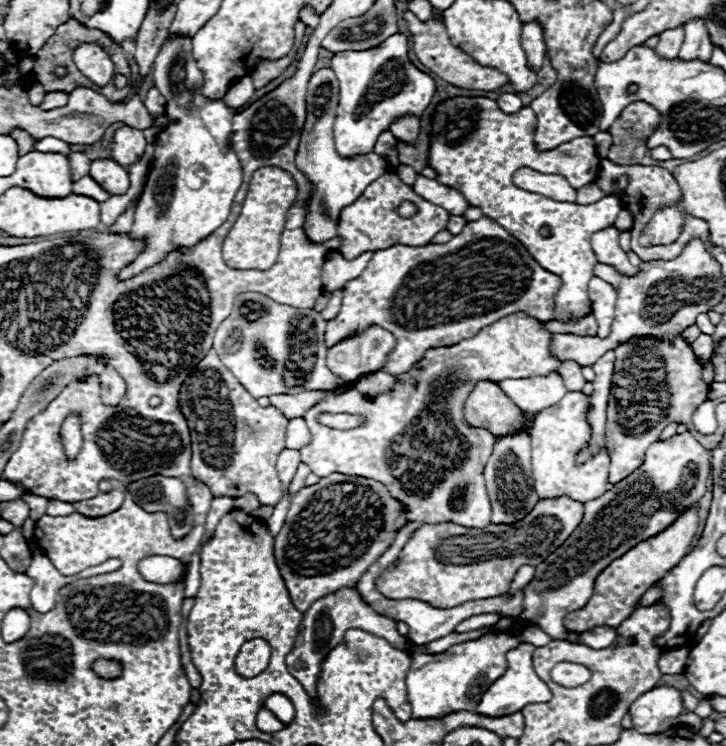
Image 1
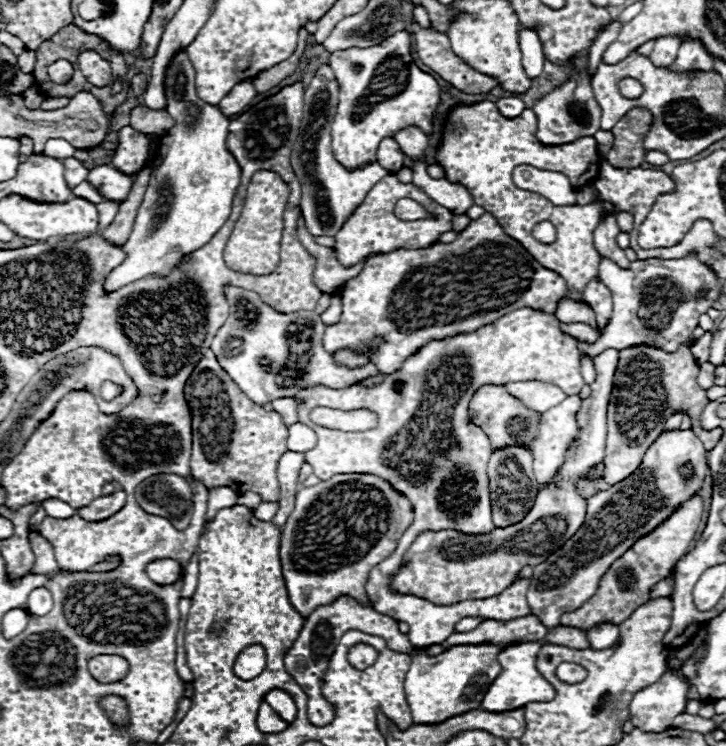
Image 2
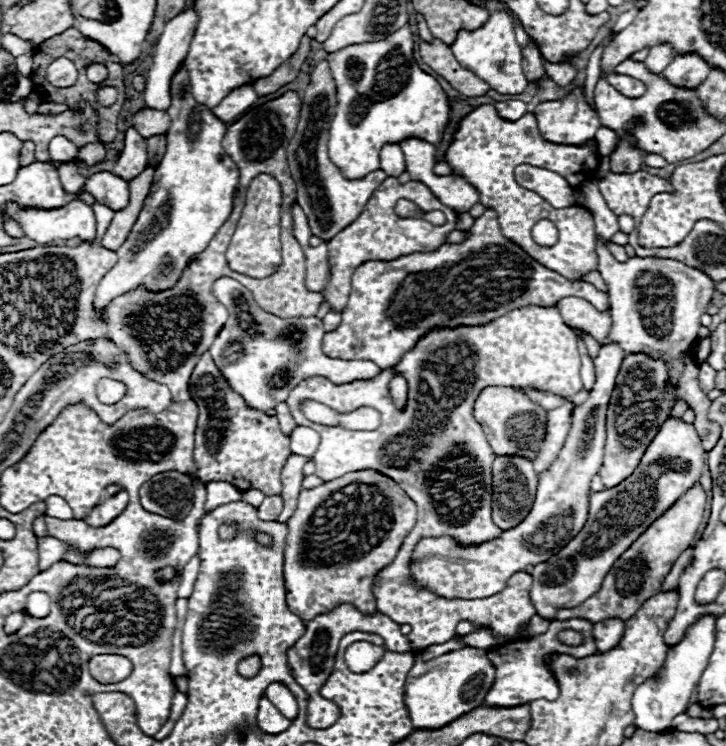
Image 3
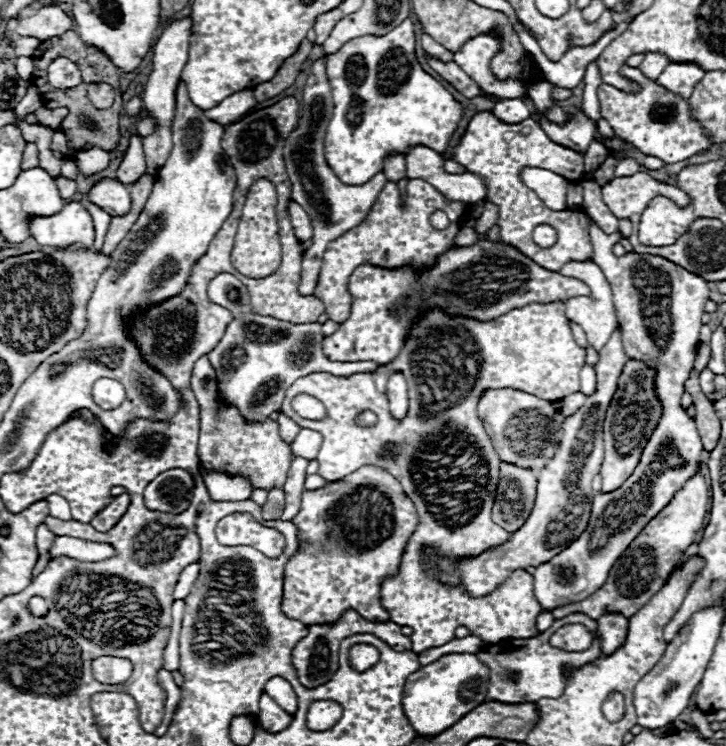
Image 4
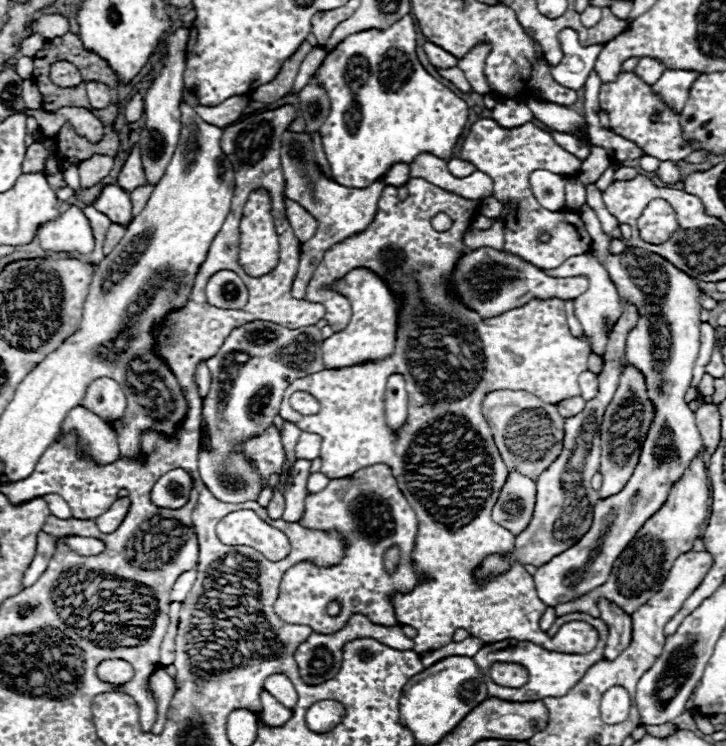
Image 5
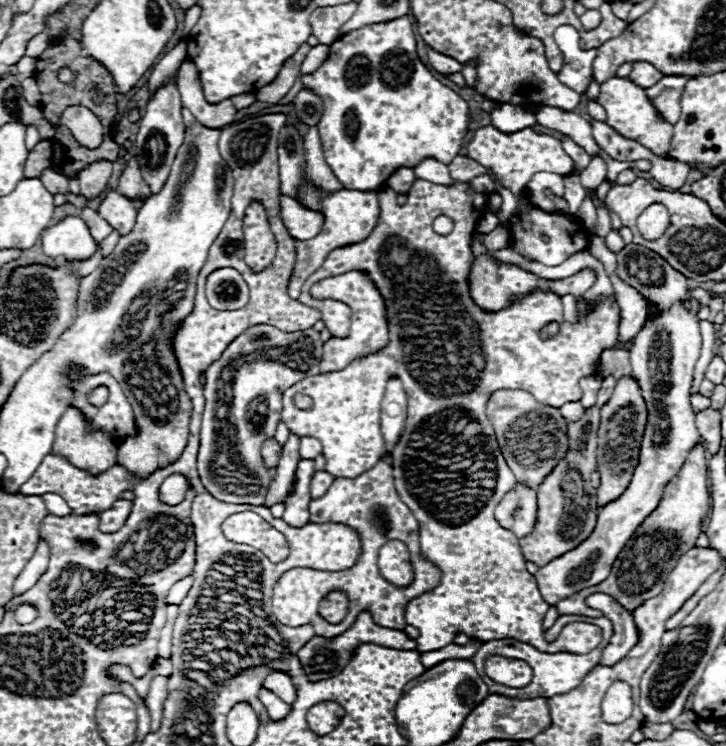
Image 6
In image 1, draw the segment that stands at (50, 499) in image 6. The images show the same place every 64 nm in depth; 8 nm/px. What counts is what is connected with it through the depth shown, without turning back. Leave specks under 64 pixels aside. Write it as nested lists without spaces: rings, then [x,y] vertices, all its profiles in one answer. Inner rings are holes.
[[[51,499],[48,502],[46,514],[50,516],[66,516],[75,512],[74,506],[67,502]]]

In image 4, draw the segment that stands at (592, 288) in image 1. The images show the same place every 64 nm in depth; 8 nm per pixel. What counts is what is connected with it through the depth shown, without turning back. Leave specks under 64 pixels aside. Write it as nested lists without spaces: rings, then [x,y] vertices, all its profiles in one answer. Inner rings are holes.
[[[484,202],[482,206],[484,206],[484,212],[482,212],[482,216],[476,220],[476,226],[474,226],[476,232],[480,232],[480,234],[488,232],[488,230],[498,222],[498,206],[492,204],[492,202]],[[480,240],[474,246],[444,252],[436,268],[420,278],[416,278],[410,268],[384,270],[370,264],[358,266],[348,278],[348,292],[352,298],[352,312],[348,320],[340,324],[340,330],[324,338],[324,354],[332,362],[372,360],[376,364],[388,364],[400,352],[414,316],[424,306],[440,306],[450,314],[474,316],[476,320],[494,320],[532,302],[546,304],[572,296],[586,296],[590,288],[578,278],[558,276],[534,264],[504,242],[494,244]]]

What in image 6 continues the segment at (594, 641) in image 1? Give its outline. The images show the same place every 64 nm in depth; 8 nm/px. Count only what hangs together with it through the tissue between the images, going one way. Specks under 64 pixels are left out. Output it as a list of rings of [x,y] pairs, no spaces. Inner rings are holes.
[[[602,592],[590,594],[586,598],[586,606],[602,610],[602,614],[614,624],[612,640],[602,652],[602,660],[600,660],[604,666],[614,666],[638,644],[638,628],[634,616],[630,610],[622,608],[622,604],[618,604],[612,596]]]

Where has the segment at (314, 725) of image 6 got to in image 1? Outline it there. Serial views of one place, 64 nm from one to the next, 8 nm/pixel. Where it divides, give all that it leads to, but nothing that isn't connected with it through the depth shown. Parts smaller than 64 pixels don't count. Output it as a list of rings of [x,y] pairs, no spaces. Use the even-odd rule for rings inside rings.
[[[342,588],[342,592],[334,592],[334,594],[330,594],[330,596],[322,598],[322,600],[316,600],[310,606],[310,610],[304,614],[302,624],[300,624],[300,632],[296,636],[296,644],[294,644],[292,652],[286,656],[288,672],[304,686],[306,692],[314,692],[312,698],[316,696],[314,688],[316,688],[316,682],[318,682],[318,676],[320,676],[322,662],[324,662],[326,654],[340,644],[340,638],[336,638],[336,636],[344,636],[344,632],[350,630],[350,628],[360,628],[360,630],[366,630],[366,632],[376,634],[380,638],[386,638],[394,648],[400,648],[400,650],[408,650],[408,646],[410,646],[408,638],[398,634],[396,622],[392,618],[376,614],[358,596],[358,592],[352,590],[352,588]]]

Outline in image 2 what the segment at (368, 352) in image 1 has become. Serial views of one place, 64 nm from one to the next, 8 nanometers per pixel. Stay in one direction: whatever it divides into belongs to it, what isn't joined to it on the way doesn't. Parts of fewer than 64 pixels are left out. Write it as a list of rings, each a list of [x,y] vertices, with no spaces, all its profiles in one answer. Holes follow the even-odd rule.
[[[340,350],[334,354],[334,360],[338,360],[340,364],[350,364],[350,366],[362,366],[362,364],[368,364],[370,358],[368,356],[356,356],[348,350]]]

